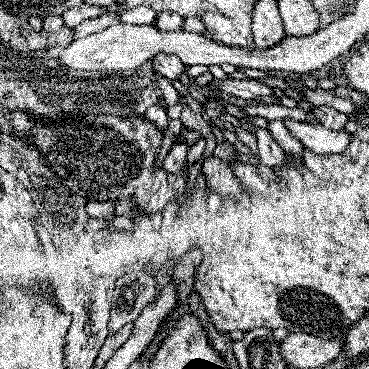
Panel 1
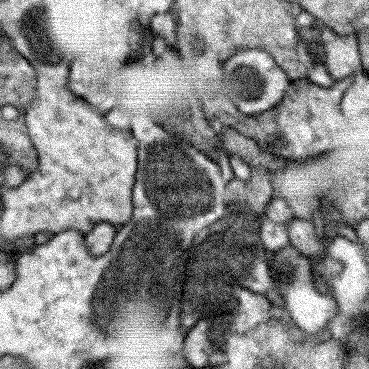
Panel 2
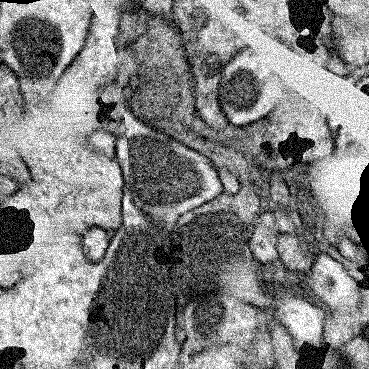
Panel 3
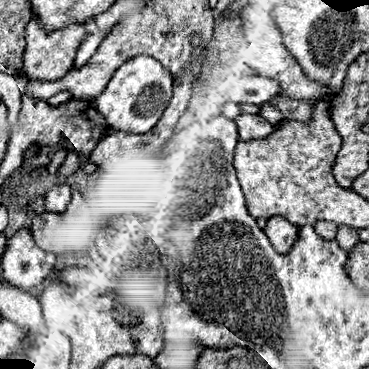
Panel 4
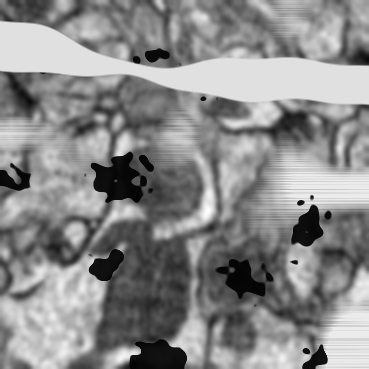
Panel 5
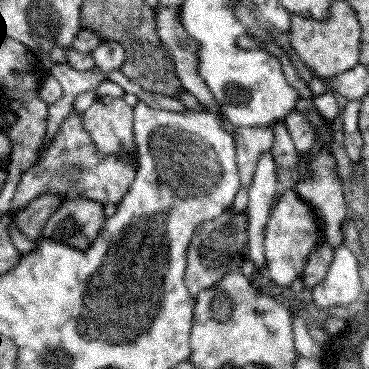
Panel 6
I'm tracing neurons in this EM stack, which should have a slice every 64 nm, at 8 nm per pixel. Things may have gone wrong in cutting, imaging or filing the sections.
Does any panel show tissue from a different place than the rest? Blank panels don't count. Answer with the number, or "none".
1

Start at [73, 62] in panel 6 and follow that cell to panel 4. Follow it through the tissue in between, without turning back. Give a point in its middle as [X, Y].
[252, 90]

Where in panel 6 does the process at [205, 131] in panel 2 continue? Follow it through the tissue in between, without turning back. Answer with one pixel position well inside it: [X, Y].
[114, 8]

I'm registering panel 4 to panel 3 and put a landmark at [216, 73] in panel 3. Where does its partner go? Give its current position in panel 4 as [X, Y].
[174, 84]

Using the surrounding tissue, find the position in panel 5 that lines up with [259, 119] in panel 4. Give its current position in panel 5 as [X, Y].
[93, 128]

